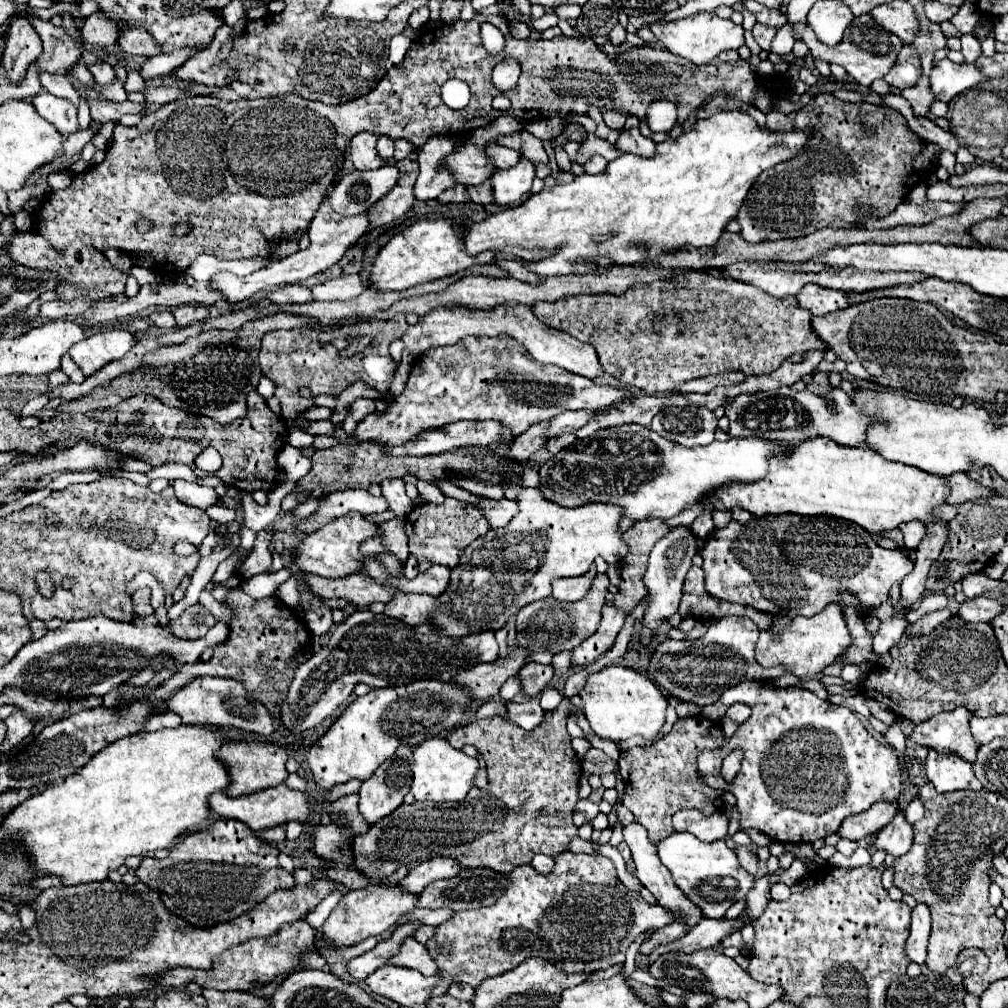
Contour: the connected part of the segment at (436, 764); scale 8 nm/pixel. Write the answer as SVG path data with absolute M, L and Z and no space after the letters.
M430 738L414 748L414 774L410 792L416 800L426 802L460 802L472 788L472 778L478 770L478 760L454 750L446 738Z

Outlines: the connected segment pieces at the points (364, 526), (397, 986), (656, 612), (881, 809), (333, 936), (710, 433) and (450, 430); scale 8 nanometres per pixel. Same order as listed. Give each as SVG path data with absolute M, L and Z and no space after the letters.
M350 512L346 516L340 516L332 522L328 522L326 526L322 526L320 530L316 530L314 534L308 534L292 552L294 556L294 564L302 570L302 572L310 572L316 576L324 576L324 578L342 578L346 574L356 572L362 566L362 560L366 556L360 554L360 544L374 536L376 532L376 524L364 520L362 514L358 512Z
M382 966L374 974L370 974L364 982L378 996L386 996L402 1006L416 1006L426 1002L430 990L438 982L438 976L426 978L418 970Z
M686 526L674 528L662 540L658 540L658 544L652 548L648 568L642 574L642 582L644 582L644 586L648 590L648 598L650 598L648 608L642 616L642 630L640 630L640 644L642 646L648 646L652 642L652 638L656 636L660 624L664 620L668 620L678 610L680 596L682 596L682 584L684 584L686 572L692 566L694 554L696 554L696 536Z
M878 802L874 804L870 810L866 810L864 814L858 816L848 816L840 828L838 828L838 836L846 838L846 840L862 840L866 836L876 834L878 830L882 830L886 824L892 822L894 814L898 812L898 804L896 802Z
M366 886L360 890L348 890L332 914L322 926L326 942L334 942L336 948L346 948L362 942L368 936L382 934L386 928L394 926L402 916L406 916L416 906L416 896L402 892L398 886Z
M684 406L684 408L664 408L660 410L650 428L660 436L678 442L682 446L708 446L714 442L714 432L718 428L718 418L708 408Z
M494 420L482 422L454 422L440 426L438 430L426 430L416 438L388 448L386 454L394 456L428 456L428 454L442 454L450 450L458 450L462 446L486 446L498 442L498 434L508 436L506 428L500 428Z

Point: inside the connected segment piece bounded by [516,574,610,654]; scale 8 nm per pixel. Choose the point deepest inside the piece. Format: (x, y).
(549, 625)

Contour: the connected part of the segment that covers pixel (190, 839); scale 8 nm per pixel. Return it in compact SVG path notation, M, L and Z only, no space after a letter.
M218 820L204 830L182 836L166 860L142 860L136 878L160 894L170 914L196 928L234 920L278 888L294 886L292 874L278 868L276 846L258 838L238 820Z

